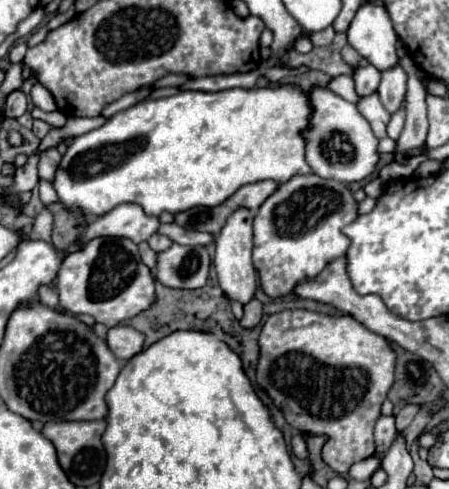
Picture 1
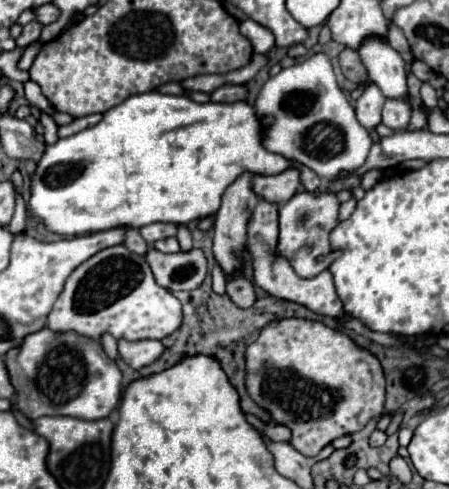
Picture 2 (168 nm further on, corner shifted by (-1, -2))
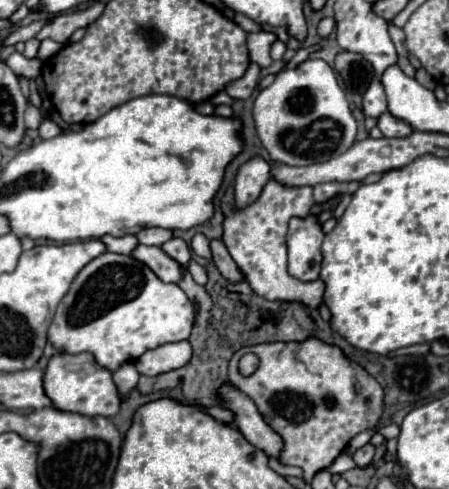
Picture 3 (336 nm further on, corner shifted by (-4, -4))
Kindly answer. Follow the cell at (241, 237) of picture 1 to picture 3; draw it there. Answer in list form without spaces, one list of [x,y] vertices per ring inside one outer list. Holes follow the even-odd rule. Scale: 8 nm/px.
[[[262,158],[248,160],[236,174],[234,180],[234,204],[236,208],[246,208],[260,196],[262,188],[270,180],[270,164]]]

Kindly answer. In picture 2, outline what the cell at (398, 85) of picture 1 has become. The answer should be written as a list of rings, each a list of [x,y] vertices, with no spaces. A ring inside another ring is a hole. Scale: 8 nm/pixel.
[[[387,100],[383,106],[383,124],[391,130],[407,128],[411,118],[411,106],[405,100]]]

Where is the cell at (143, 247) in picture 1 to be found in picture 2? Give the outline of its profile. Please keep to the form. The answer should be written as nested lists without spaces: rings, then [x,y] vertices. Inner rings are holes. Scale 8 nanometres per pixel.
[[[129,228],[129,230],[125,232],[123,246],[129,248],[131,252],[135,252],[135,254],[145,254],[145,252],[147,252],[147,242],[141,238],[139,230],[135,230],[135,228]]]

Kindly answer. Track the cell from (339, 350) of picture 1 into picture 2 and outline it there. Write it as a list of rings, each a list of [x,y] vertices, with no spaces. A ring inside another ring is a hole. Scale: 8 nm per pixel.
[[[289,318],[267,324],[259,338],[245,350],[245,372],[245,386],[253,402],[267,410],[275,424],[291,428],[291,446],[303,456],[317,456],[335,438],[361,430],[371,418],[383,412],[385,378],[379,360],[343,332],[327,328],[321,322]]]

